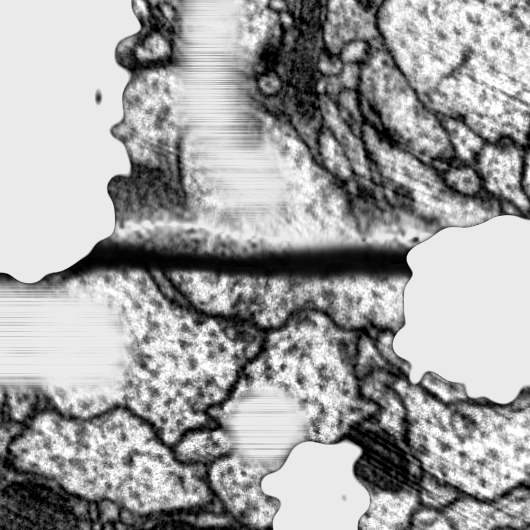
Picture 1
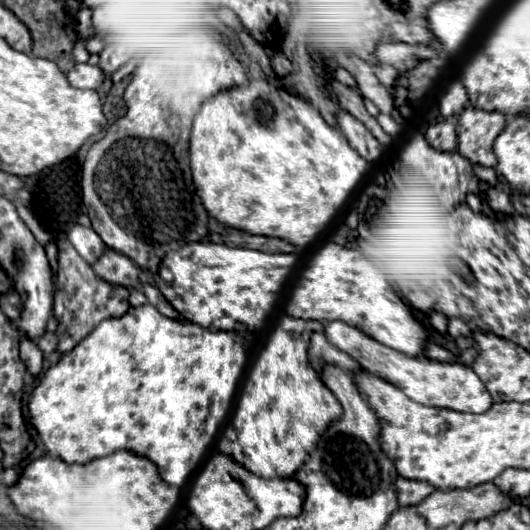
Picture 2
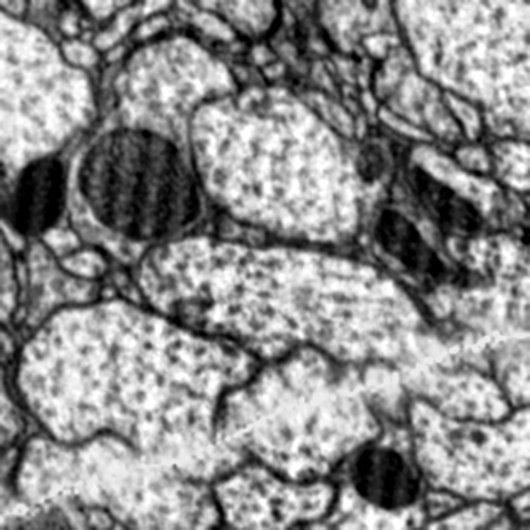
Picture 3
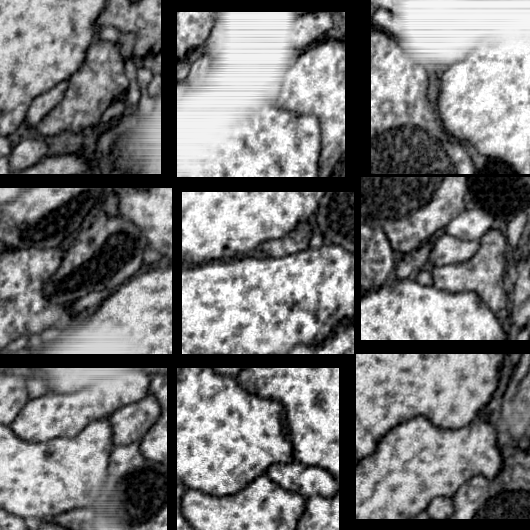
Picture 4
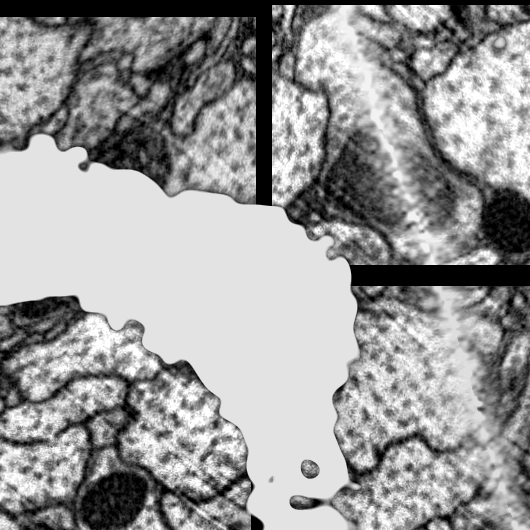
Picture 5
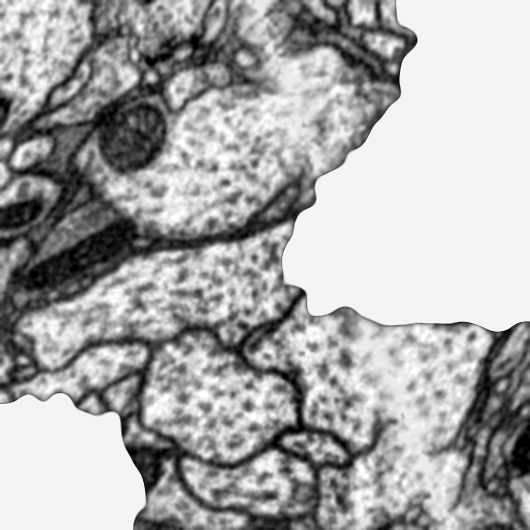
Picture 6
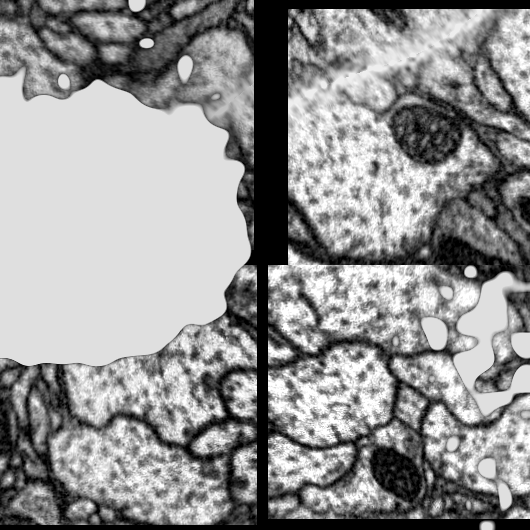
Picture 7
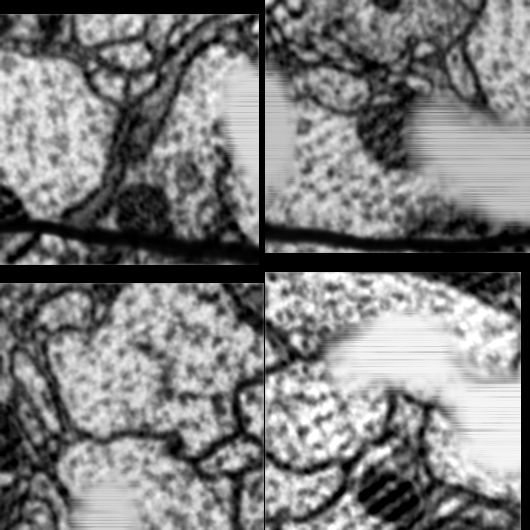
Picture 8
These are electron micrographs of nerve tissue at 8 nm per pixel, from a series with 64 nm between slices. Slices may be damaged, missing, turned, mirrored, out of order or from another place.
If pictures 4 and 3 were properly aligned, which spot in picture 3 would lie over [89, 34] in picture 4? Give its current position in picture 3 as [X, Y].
[417, 39]

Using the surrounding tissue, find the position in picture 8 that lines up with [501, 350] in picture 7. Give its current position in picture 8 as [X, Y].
[489, 347]

